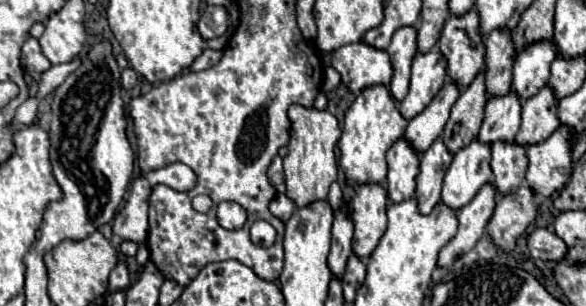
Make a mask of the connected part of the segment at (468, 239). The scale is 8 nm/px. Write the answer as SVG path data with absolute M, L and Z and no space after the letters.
M485 183L479 193L459 209L459 229L457 235L441 249L439 253L439 263L441 267L451 267L453 261L461 255L467 253L475 247L475 243L483 237L485 227L493 215L497 203L497 189L493 189L491 183Z

